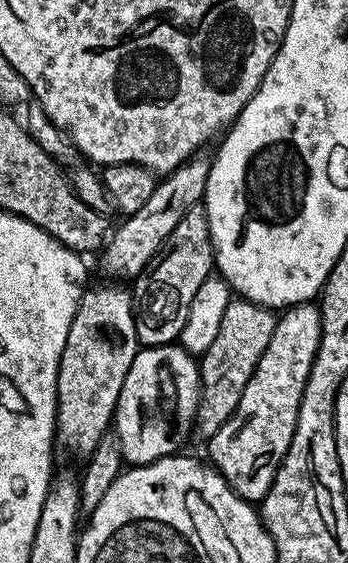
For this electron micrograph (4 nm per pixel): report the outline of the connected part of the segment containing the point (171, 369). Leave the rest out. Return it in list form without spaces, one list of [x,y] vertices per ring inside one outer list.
[[[178,345],[143,347],[133,357],[129,373],[125,373],[125,385],[121,385],[119,400],[115,406],[113,433],[118,437],[124,464],[142,465],[156,463],[167,455],[174,455],[187,438],[192,438],[195,414],[199,408],[199,365],[196,356]]]

